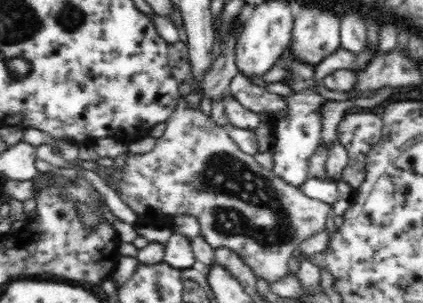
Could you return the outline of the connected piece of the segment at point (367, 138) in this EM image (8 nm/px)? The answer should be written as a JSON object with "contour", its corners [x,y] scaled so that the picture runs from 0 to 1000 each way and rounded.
{"contour":[[[827,376],[797,413],[799,469],[827,512],[823,548],[797,584],[842,627],[865,591],[868,508],[898,469],[903,386],[889,376]]]}

